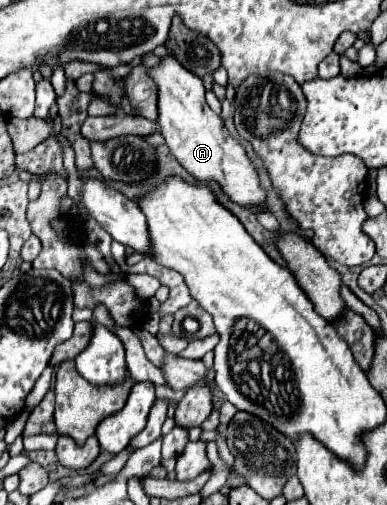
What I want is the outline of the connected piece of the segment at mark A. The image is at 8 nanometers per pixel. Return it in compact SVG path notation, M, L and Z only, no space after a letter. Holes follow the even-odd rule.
M164 55L156 67L148 69L148 77L158 87L158 127L172 155L196 177L196 179L212 179L222 185L222 189L244 207L264 207L266 193L260 187L258 173L250 159L246 157L244 147L230 137L220 115L216 115L206 99L202 79L190 73L180 65L174 55ZM240 191L240 195L236 193ZM244 201L244 203L240 203Z

